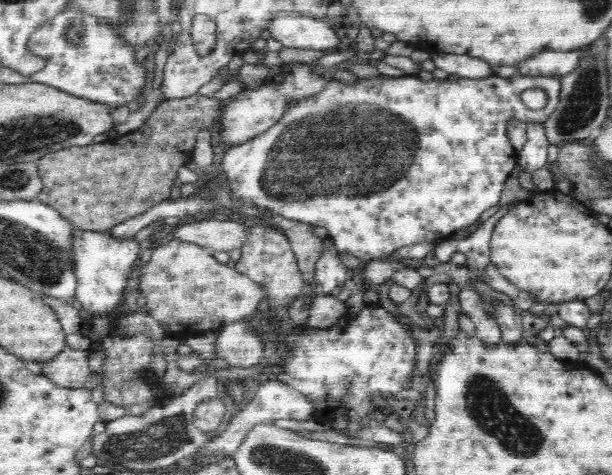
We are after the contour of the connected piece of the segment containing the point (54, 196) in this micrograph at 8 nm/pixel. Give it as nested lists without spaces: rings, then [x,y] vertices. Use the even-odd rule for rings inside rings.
[[[199,94],[182,99],[165,99],[135,131],[99,144],[64,148],[44,155],[36,161],[43,191],[34,200],[52,206],[78,230],[108,232],[119,223],[170,199],[178,169],[186,166],[192,158],[198,131],[209,130],[210,127],[217,125],[226,103],[227,100]]]

